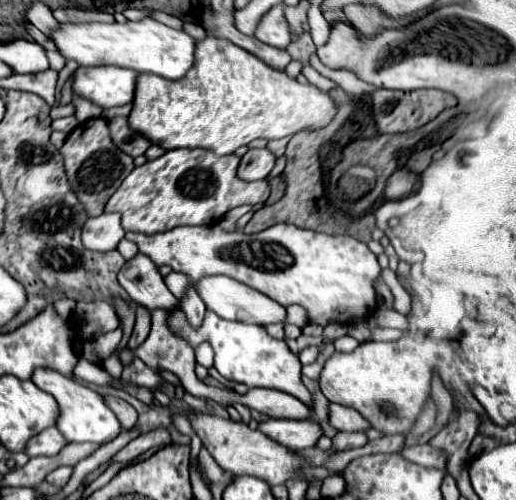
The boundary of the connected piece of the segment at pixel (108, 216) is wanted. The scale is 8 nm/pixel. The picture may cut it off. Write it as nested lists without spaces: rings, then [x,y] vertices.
[[[103,213],[99,217],[91,217],[83,227],[83,245],[93,251],[111,251],[121,239],[123,227],[119,213]]]

